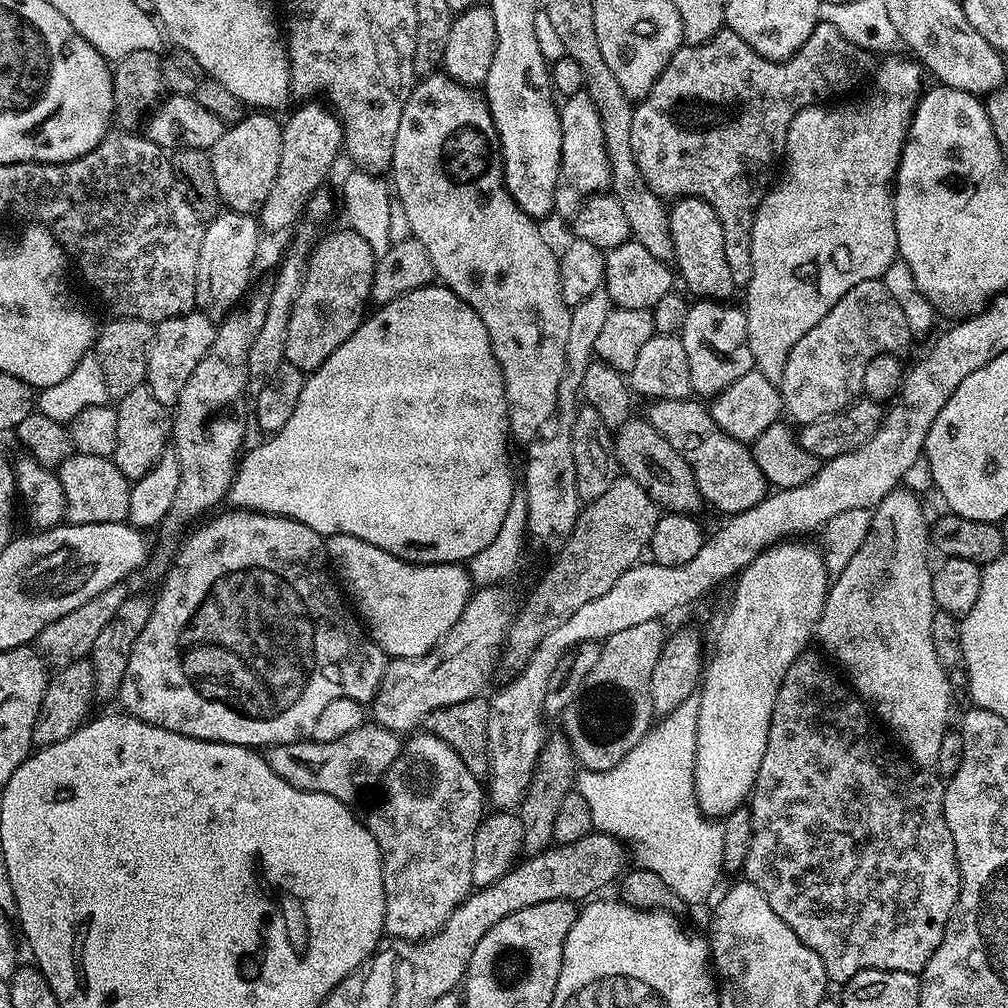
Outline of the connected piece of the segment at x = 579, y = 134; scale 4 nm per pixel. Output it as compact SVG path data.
M587 92L567 97L559 105L558 111L562 130L562 154L554 208L565 218L571 218L589 196L603 193L611 185L610 158L606 154L606 138L602 138L602 120L598 118L598 110L594 110L594 102Z

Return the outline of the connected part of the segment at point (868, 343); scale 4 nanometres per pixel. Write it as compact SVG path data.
M883 279L858 282L858 286L854 286L854 290L846 290L830 314L826 314L826 318L822 318L822 322L818 322L818 326L814 326L814 330L805 334L794 345L794 350L790 350L786 358L786 370L778 386L784 400L784 412L792 415L791 419L797 425L809 424L818 418L841 412L863 393L868 363L879 356L904 354L908 343L913 343L913 340L910 326L906 326L906 317L902 314L902 306L890 298L890 290L886 290Z

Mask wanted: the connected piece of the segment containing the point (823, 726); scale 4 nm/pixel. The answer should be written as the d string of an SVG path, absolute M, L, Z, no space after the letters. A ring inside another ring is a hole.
M805 654L793 662L790 670L786 670L786 678L782 678L778 698L774 698L766 754L762 754L762 766L758 770L756 784L752 787L750 854L746 854L742 872L743 875L748 875L745 876L747 883L758 886L758 890L766 894L766 902L770 902L774 914L778 914L778 918L782 918L782 922L786 922L786 926L790 926L790 930L798 934L800 941L810 946L810 950L814 950L818 958L822 958L822 966L829 981L833 985L843 986L847 980L854 978L854 974L862 970L898 970L917 974L924 971L934 950L938 950L946 934L948 919L956 909L960 897L960 867L956 861L954 838L946 826L945 781L935 771L925 770L913 764L907 755L897 751L890 743L889 737L878 727L868 705L839 675L837 676L818 657Z

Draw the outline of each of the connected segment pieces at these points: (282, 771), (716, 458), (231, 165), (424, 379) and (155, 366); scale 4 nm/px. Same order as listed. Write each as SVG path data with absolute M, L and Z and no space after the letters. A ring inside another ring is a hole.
M365 722L358 730L350 730L343 738L334 738L334 742L318 743L314 739L299 740L290 744L271 745L263 753L263 758L290 786L307 792L330 794L330 798L338 798L352 802L356 792L368 788L371 784L379 785L387 776L390 766L398 758L402 740L397 733L384 728L375 722Z
M696 398L687 400L653 400L647 406L646 418L682 454L694 474L694 482L700 491L705 505L713 504L718 511L728 516L737 516L740 512L758 506L769 495L770 485L767 478L758 470L754 462L751 447L745 441L736 440L726 434L714 422L711 411L700 404Z
M245 115L237 124L227 125L222 138L210 149L218 194L231 211L259 213L266 194L270 194L270 186L274 186L274 178L278 178L278 162L282 162L282 124L272 116L275 115Z
M436 282L410 290L410 294L402 294L402 298L394 298L394 302L381 304L375 311L305 379L302 398L298 398L298 406L294 406L294 414L290 414L290 422L286 422L280 432L269 435L265 444L249 447L243 453L236 477L232 480L232 489L226 497L227 503L236 510L269 512L272 516L297 520L325 538L338 534L362 538L362 542L370 542L370 546L378 546L378 550L386 550L386 554L394 554L394 558L402 558L407 564L463 565L494 542L514 499L512 464L508 461L508 399L504 375L498 366L498 358L494 358L490 334L486 334L482 318L478 318L465 300L460 300L458 294Z
M193 310L159 321L155 325L150 346L150 358L148 359L148 374L146 386L169 410L175 409L178 398L182 398L182 390L186 382L190 382L190 376L198 367L198 362L206 358L210 346L214 346L216 337L217 321L206 313Z

